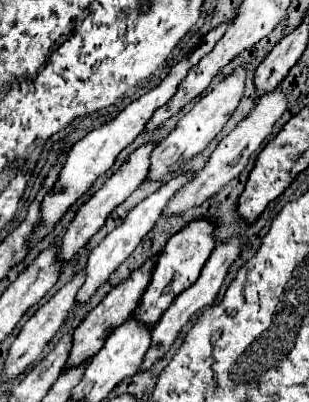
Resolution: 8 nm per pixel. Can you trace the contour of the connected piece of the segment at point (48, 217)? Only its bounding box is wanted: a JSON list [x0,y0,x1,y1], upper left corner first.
[31,20,233,244]

